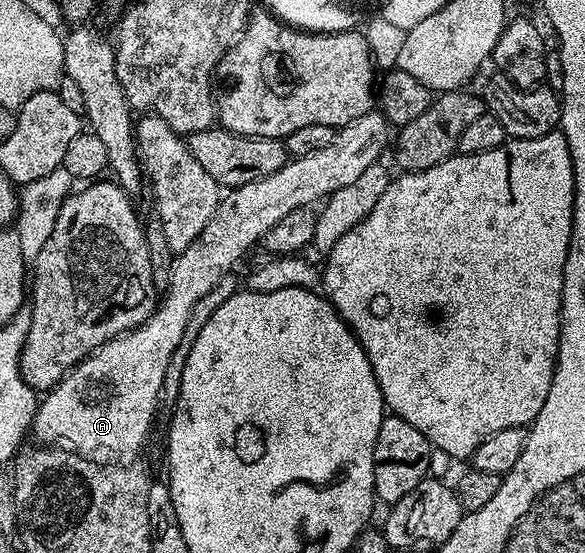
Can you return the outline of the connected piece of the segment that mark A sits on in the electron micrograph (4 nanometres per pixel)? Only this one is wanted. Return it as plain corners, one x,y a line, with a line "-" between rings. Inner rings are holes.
372,109
367,111
357,121
338,128
333,142
326,149
316,149
314,153
305,153
288,158
287,164
277,173
269,173
269,177
259,179
249,185
232,187
220,198
219,207
209,217
209,225
201,229
201,233
183,251
174,256
172,265
172,279
166,291
162,292
153,314
139,327
126,331
115,339
101,345
91,355
85,356
75,367
64,375
60,383
56,383
50,391
38,400
38,407
33,422
33,434
43,445
58,445
70,449
80,455
99,457
102,451
112,451
115,455
135,455
147,443
151,435
151,426
155,423
155,410
161,406
160,395
165,369
173,351
184,336
185,325
188,324
190,310
197,301
209,290
213,289
217,281
225,273
229,273
236,266
234,264
250,249
258,244
277,221
281,221
293,209
311,207
326,200
337,189
345,189
345,185
357,181
365,169
369,169
384,157
383,150
388,150
389,140
392,138
393,128
384,117
382,111

